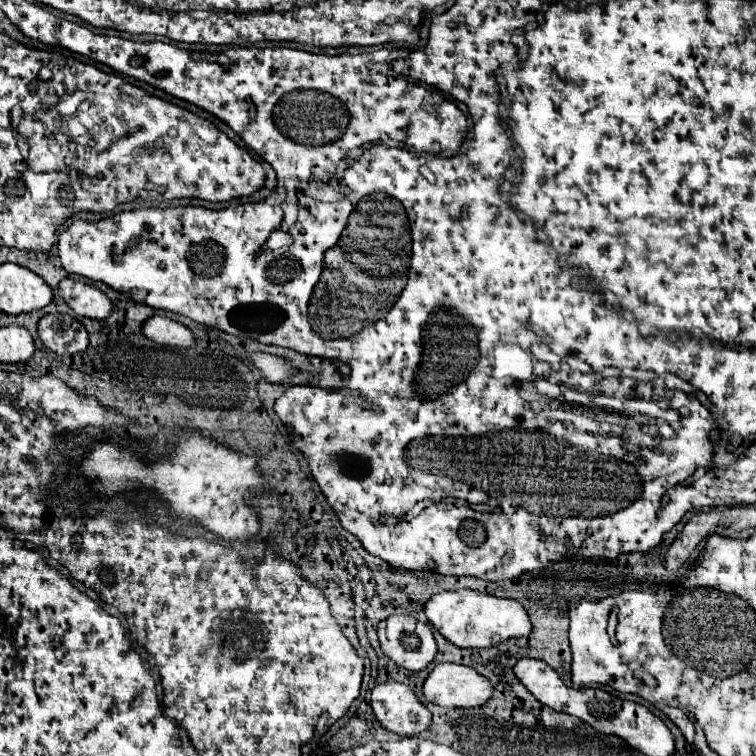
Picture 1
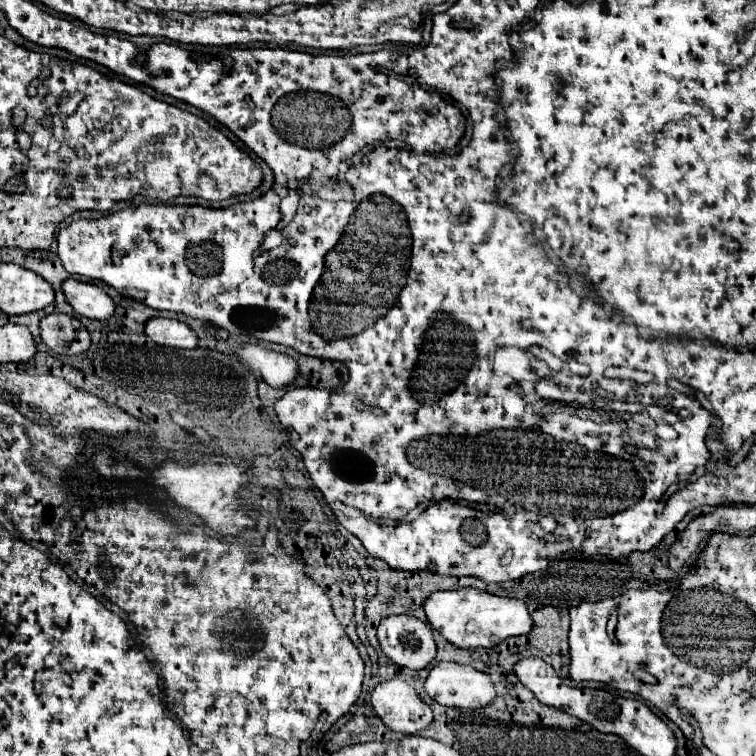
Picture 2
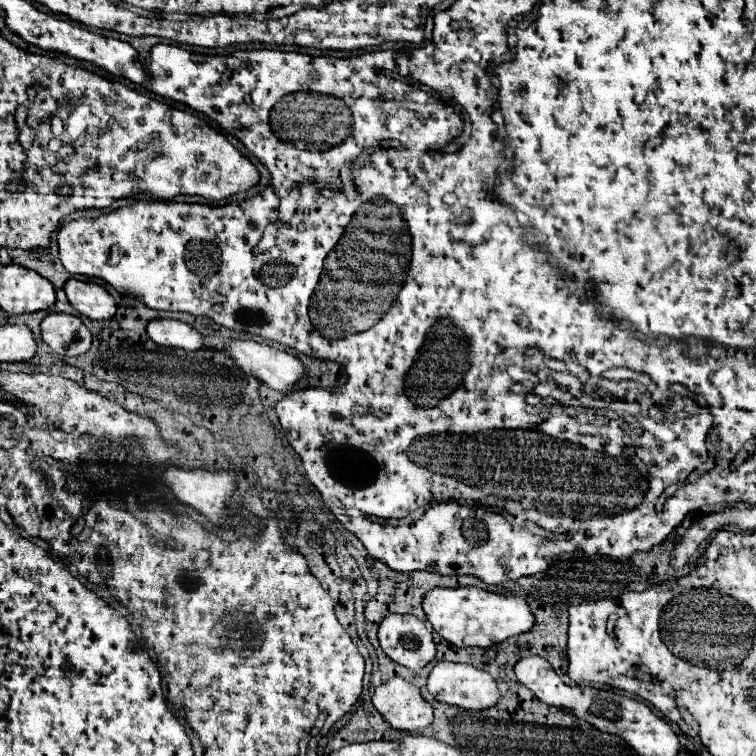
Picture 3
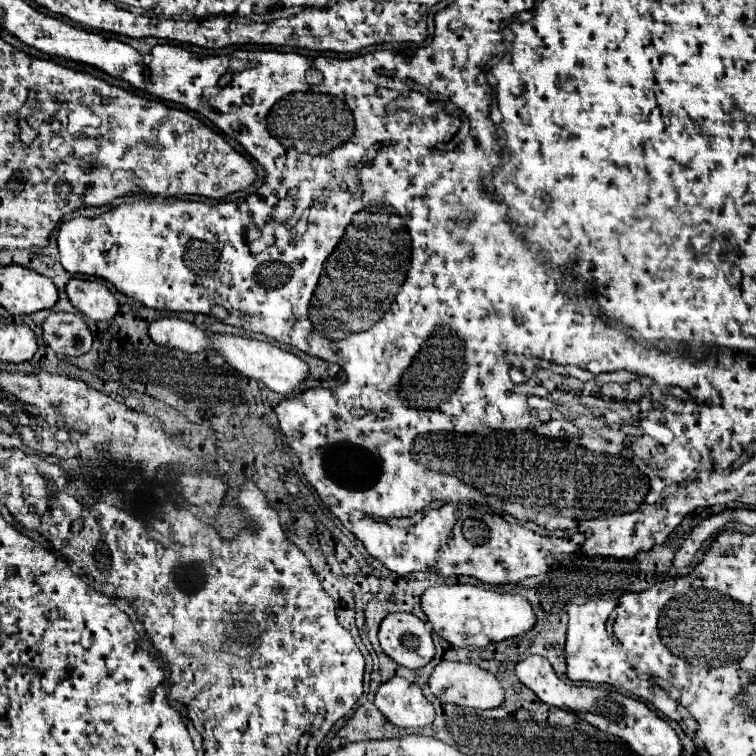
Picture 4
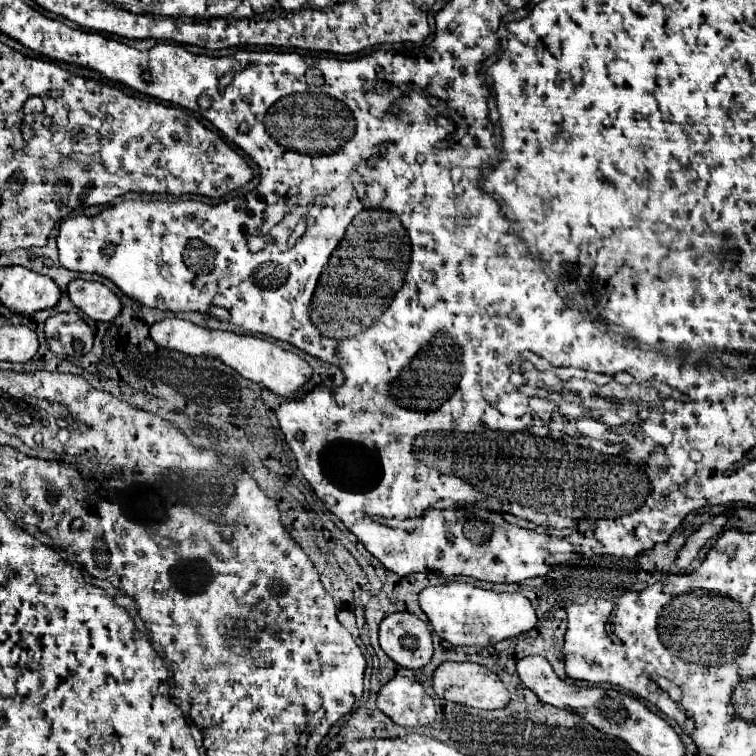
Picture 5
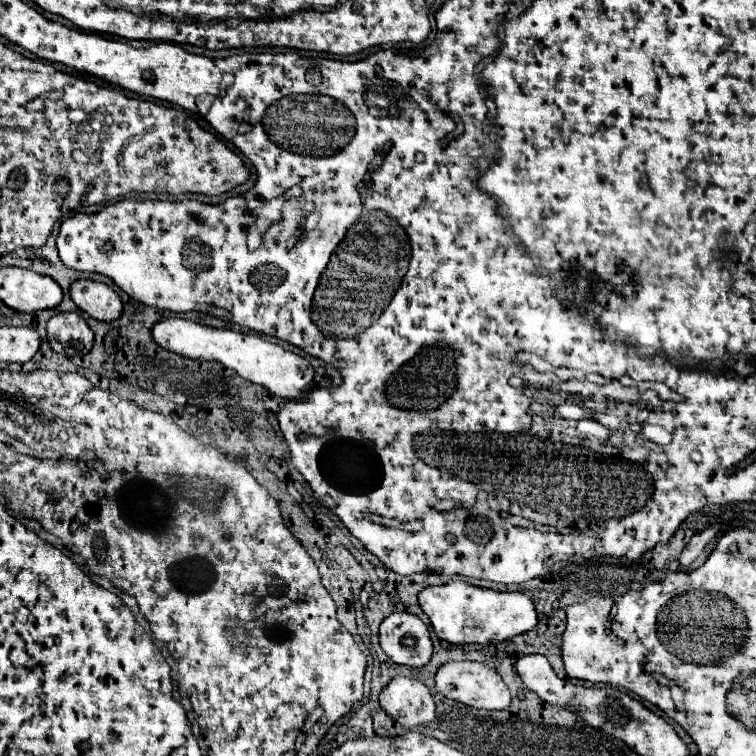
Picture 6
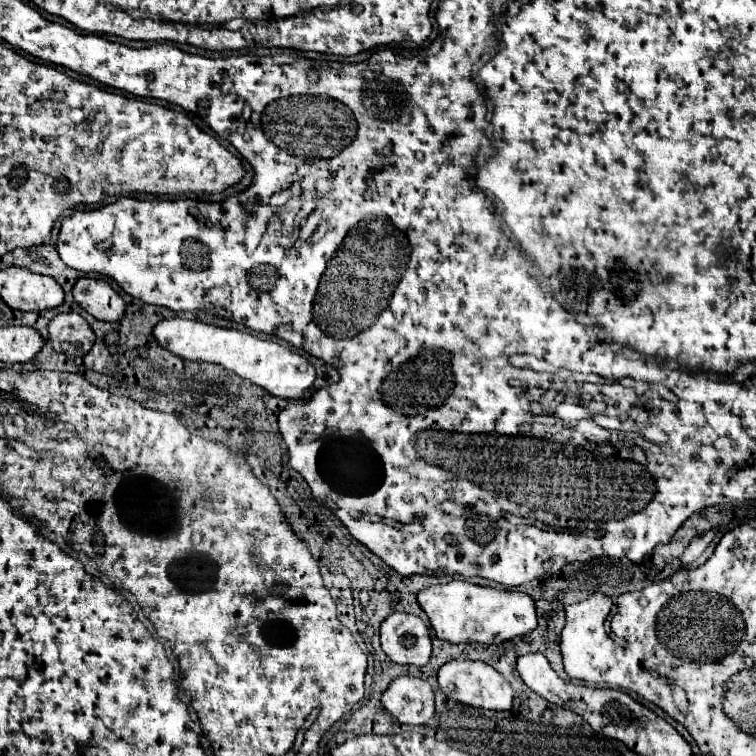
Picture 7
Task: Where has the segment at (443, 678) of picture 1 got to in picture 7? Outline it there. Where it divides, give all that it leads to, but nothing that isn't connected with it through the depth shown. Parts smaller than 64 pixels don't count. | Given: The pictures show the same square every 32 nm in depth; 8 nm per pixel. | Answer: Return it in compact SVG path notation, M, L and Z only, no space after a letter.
M452 660L446 662L438 670L438 686L440 690L462 704L474 706L474 708L484 708L484 710L508 710L512 708L512 688L510 684L502 678L500 672L496 672L492 666L484 662L474 662L474 660Z

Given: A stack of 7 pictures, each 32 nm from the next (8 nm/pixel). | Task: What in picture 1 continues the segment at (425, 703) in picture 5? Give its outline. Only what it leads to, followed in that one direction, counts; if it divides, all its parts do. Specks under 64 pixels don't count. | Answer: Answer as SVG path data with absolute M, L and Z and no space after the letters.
M400 682L378 684L372 690L370 706L382 728L398 736L418 736L430 726L430 710L416 694Z

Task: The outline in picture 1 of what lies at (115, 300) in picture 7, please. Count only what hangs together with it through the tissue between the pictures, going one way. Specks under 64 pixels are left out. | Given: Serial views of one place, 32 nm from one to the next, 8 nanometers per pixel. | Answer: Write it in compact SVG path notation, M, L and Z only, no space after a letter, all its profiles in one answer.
M64 278L60 282L60 296L78 316L104 320L112 312L112 302L104 292L100 292L90 284L76 282L72 278Z

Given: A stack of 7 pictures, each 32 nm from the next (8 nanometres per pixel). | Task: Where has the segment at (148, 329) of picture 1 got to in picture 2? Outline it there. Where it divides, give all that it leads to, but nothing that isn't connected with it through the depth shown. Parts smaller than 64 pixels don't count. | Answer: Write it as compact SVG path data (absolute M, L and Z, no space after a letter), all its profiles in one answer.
M150 318L144 328L146 336L152 338L160 346L172 346L172 348L196 348L198 336L192 328L178 320L170 318Z

